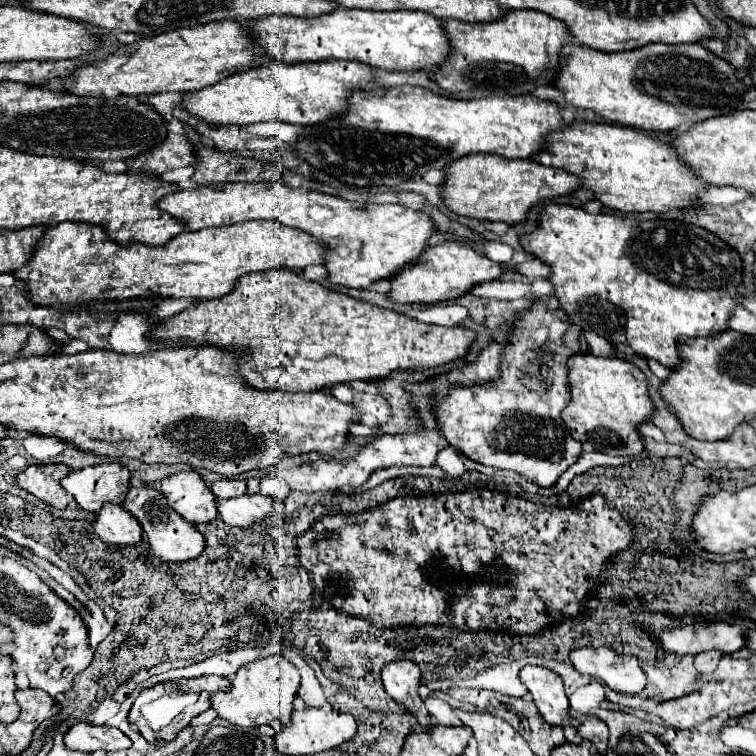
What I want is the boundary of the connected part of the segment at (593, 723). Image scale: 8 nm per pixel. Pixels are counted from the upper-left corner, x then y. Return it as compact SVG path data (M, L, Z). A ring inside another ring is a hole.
M583 716L581 718L581 726L577 728L577 732L583 736L583 740L593 742L595 740L603 740L603 746L607 750L607 740L609 740L609 728L605 726L603 720L595 718L595 716Z

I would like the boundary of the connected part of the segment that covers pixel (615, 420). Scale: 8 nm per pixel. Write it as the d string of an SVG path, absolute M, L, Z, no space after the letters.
M585 352L567 360L567 382L571 400L561 410L561 418L575 440L589 442L593 450L609 456L643 452L637 426L651 418L653 404L647 394L647 378L637 366L617 356L601 358Z

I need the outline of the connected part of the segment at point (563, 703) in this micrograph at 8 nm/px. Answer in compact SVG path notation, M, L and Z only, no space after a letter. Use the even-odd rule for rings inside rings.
M525 666L521 670L521 682L531 692L539 714L551 726L567 724L569 700L563 690L563 680L553 670L539 666Z

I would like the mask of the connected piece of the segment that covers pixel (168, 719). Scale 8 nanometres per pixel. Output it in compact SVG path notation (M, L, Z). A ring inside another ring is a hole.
M216 675L155 684L153 688L141 690L139 698L135 700L129 712L129 722L141 730L141 736L145 736L149 744L157 744L157 746L169 744L197 714L211 708L211 694L217 690L227 690L230 684L231 682L226 678Z

